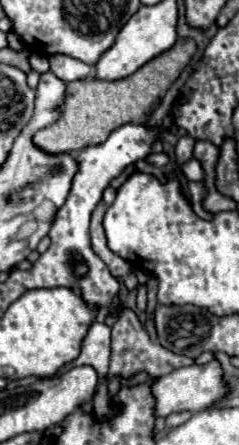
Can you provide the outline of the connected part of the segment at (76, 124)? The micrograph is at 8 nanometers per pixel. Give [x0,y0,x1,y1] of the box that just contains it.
[33,38,197,154]

